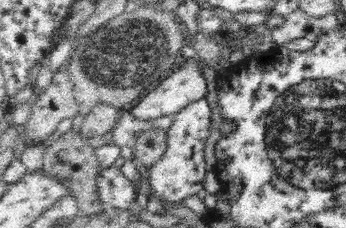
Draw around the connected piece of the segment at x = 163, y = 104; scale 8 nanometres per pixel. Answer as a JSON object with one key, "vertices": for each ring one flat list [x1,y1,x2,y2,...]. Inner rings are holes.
{"vertices":[[189,55,183,66,141,97,130,113,139,120,149,122,161,116,174,116,189,103,204,98,205,77,197,64,195,56]]}

